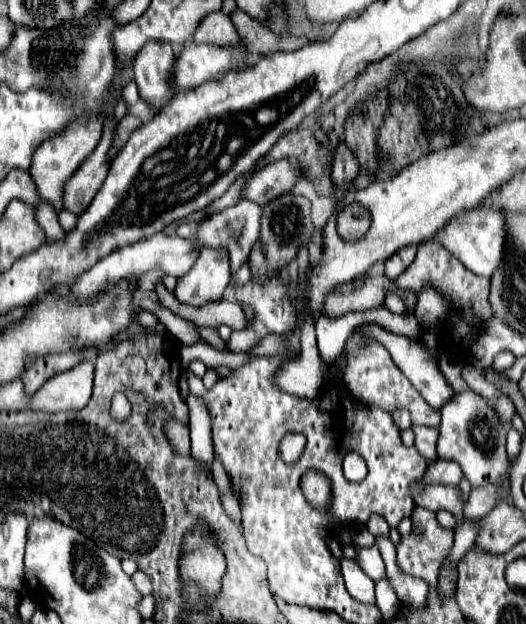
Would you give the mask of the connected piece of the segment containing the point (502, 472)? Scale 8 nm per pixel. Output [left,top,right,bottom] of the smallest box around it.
[437,390,509,500]

